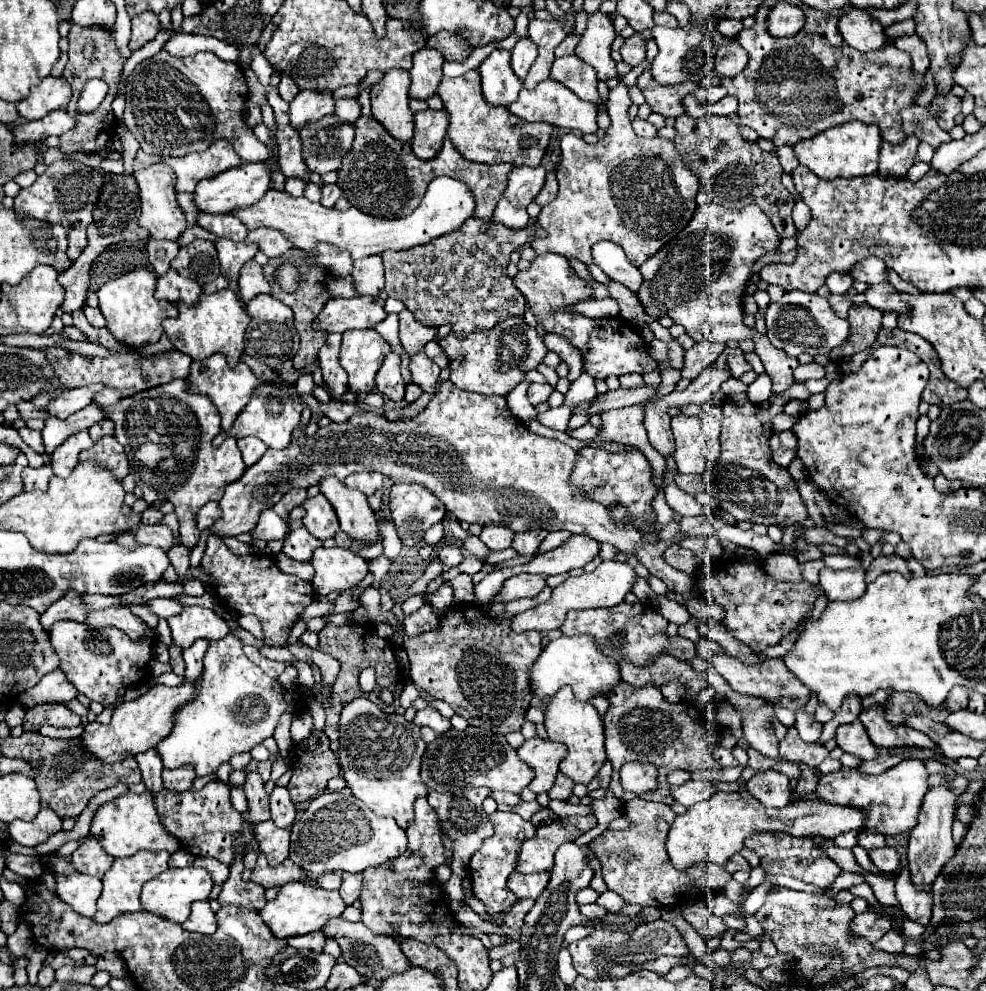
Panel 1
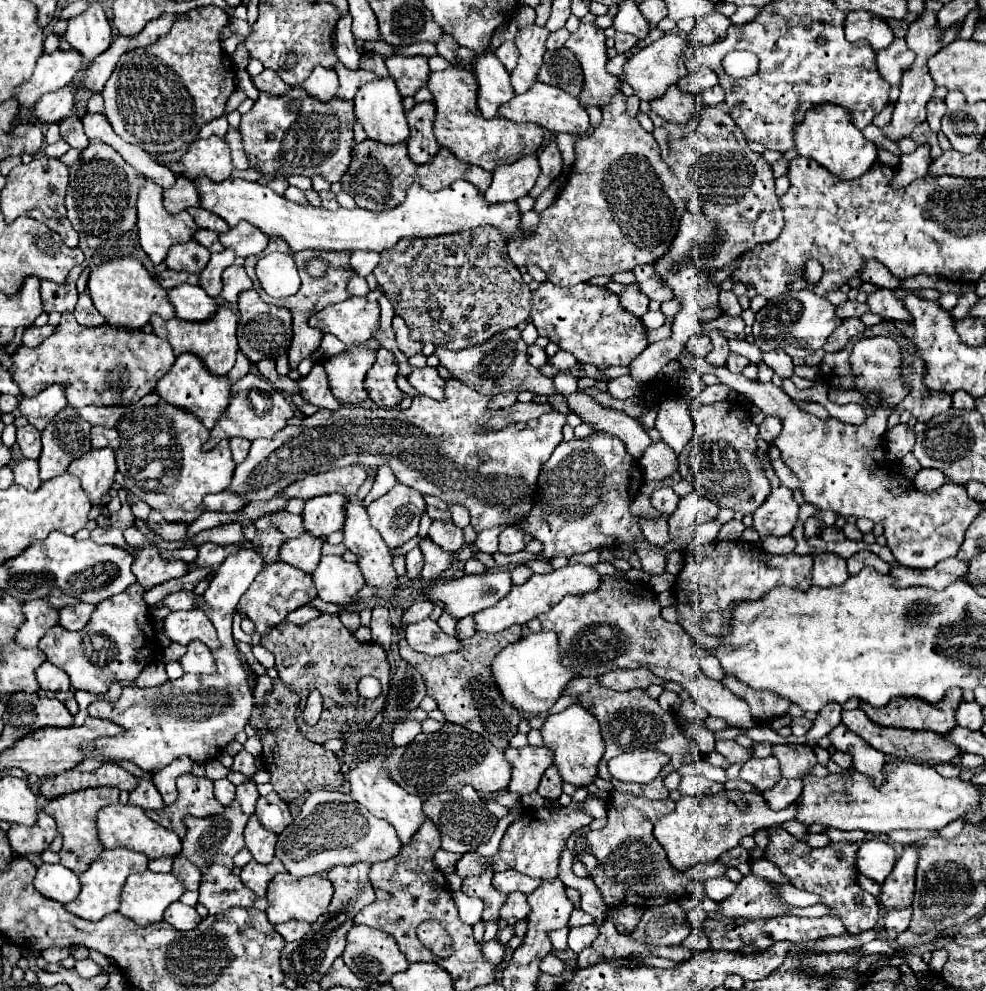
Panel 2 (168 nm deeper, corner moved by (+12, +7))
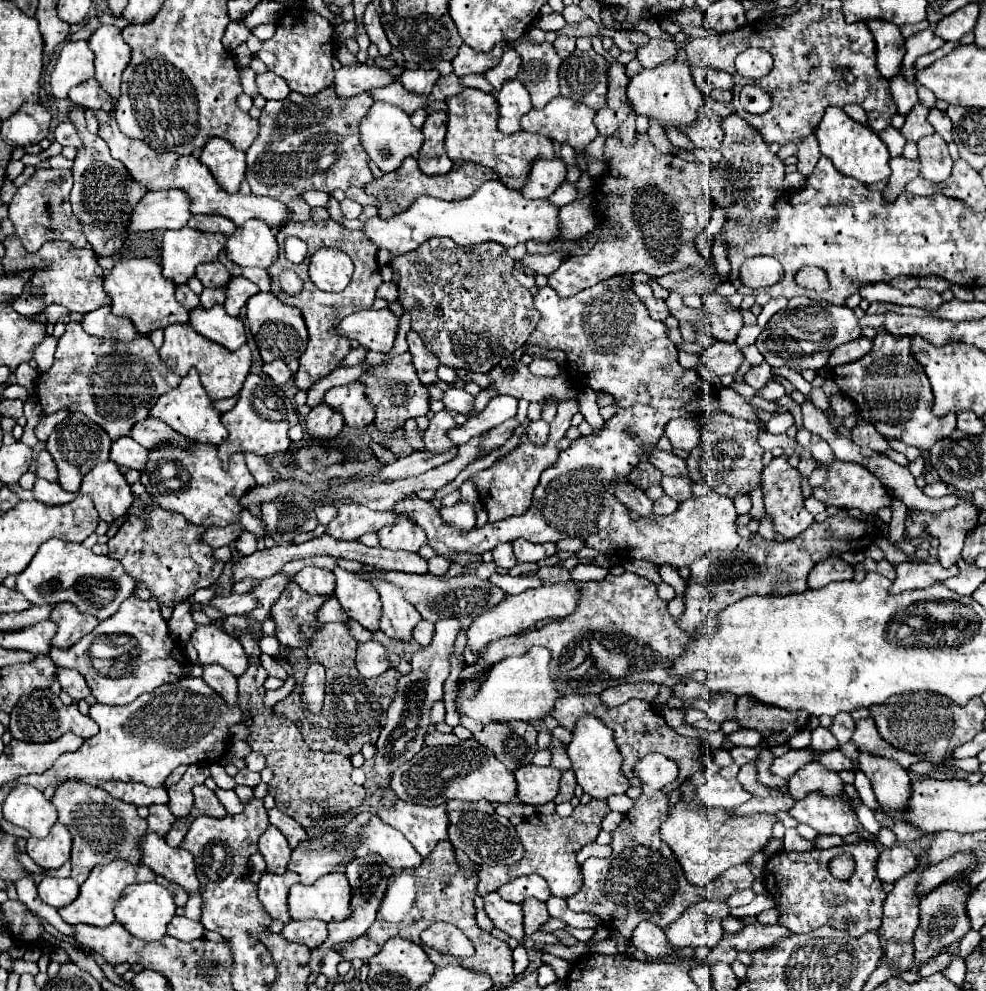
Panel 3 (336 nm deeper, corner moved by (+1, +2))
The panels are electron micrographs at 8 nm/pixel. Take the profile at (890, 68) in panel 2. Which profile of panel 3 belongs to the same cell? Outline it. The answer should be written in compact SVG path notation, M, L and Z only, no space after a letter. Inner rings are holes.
M901 73L891 81L891 95L901 115L907 115L913 109L913 105L917 105L917 87L909 85Z

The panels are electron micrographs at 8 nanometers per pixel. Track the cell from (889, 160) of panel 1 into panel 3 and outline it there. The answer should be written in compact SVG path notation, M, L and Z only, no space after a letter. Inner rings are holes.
M917 103L913 107L913 113L909 113L909 117L905 117L905 125L901 129L901 135L907 141L919 141L925 135L933 135L935 129L929 125L927 115L929 115L929 109L923 107L921 103Z

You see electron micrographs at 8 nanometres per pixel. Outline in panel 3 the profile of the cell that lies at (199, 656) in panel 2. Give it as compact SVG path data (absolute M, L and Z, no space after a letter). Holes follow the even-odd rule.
M207 665L203 667L203 679L225 699L229 707L237 705L237 679L229 671L219 669L219 665Z

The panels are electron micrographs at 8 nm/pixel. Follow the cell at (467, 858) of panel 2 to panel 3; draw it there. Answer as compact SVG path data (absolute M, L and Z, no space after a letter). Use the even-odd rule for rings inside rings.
M591 799L587 805L577 805L573 809L573 813L569 817L559 817L555 815L541 815L541 813L533 813L529 817L523 819L521 825L517 825L517 835L523 841L525 847L525 857L515 863L515 865L483 865L479 871L479 887L477 893L481 897L485 897L487 893L497 891L501 885L509 883L511 879L519 877L519 875L531 875L537 873L541 875L551 889L553 897L573 897L581 885L583 885L583 875L581 875L581 865L575 861L575 855L579 849L583 849L585 845L593 843L597 839L597 833L601 831L601 821L603 817L609 813L611 809L607 807L607 801L601 799Z

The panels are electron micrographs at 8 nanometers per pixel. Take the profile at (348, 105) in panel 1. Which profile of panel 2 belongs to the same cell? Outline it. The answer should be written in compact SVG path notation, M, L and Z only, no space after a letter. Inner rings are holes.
M342 64L336 66L336 74L340 78L340 86L338 86L338 92L336 92L336 98L340 100L354 100L358 88L370 80L376 80L378 76L374 76L372 72L366 72L366 70L348 70L344 68Z

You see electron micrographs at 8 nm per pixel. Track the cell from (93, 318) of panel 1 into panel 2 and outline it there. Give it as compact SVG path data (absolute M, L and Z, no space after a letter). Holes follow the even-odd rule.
M88 292L80 294L78 304L76 304L76 310L74 310L74 316L76 316L78 324L82 324L82 326L100 326L100 324L106 322L106 320L102 320L100 312L94 308Z

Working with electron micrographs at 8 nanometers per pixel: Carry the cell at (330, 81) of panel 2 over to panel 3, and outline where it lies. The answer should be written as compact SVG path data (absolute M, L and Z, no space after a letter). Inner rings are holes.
M355 63L349 67L341 67L335 73L335 89L341 97L353 97L363 91L371 91L377 87L385 87L393 83L395 77L377 65L367 63Z

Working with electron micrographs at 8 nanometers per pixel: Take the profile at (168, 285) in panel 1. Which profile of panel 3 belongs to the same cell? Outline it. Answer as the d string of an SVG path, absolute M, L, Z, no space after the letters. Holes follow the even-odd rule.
M215 305L213 309L193 309L189 323L197 333L219 345L225 345L229 351L239 349L247 341L243 321L229 317L221 305Z

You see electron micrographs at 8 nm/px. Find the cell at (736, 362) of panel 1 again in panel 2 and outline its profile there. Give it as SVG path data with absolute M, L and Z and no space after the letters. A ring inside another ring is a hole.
M730 352L728 360L726 360L726 368L728 368L730 372L742 372L742 370L744 370L744 366L748 366L748 364L750 364L750 360L748 360L748 358L738 356L738 354L734 354L734 352Z

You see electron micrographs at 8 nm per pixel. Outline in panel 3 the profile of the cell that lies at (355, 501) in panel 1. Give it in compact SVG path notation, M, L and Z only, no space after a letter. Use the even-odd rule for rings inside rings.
M373 573L371 583L379 589L379 595L383 601L381 631L391 639L409 643L413 639L415 625L421 621L419 611L413 605L409 605L409 601L405 601L401 589L381 581L379 573Z

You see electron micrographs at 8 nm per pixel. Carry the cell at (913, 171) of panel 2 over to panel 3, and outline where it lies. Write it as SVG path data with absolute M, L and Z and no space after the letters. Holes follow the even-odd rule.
M895 157L889 161L889 167L891 167L891 177L889 177L889 183L887 187L883 189L883 199L885 201L893 201L897 195L903 193L905 185L919 177L919 161L909 161L905 157Z

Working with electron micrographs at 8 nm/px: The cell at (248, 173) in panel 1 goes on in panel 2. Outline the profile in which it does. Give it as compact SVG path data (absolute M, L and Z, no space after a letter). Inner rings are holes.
M180 176L172 188L164 190L164 204L166 204L166 210L172 214L182 212L190 206L200 206L198 184L192 182L190 178Z

